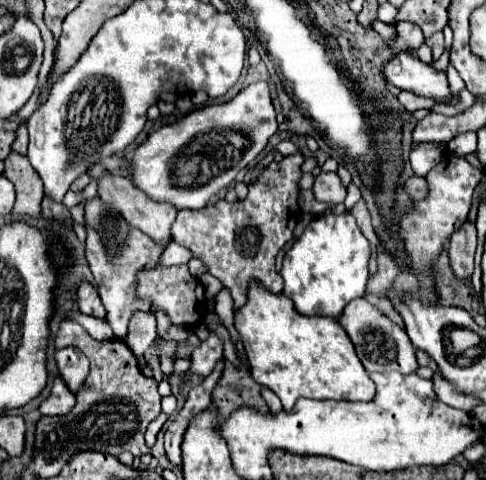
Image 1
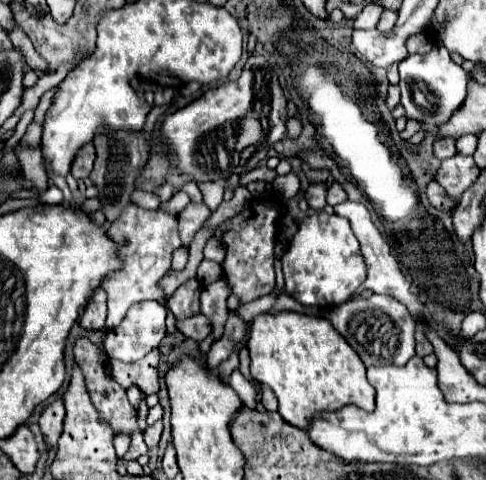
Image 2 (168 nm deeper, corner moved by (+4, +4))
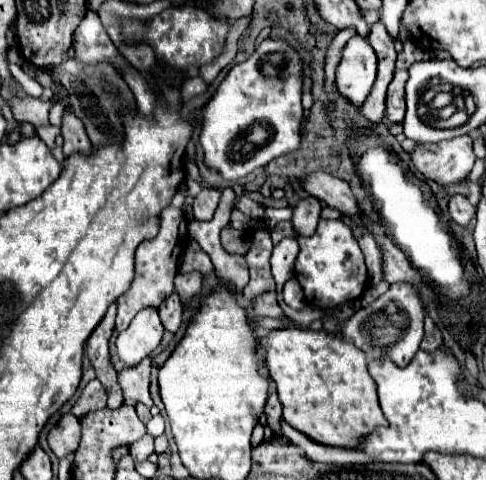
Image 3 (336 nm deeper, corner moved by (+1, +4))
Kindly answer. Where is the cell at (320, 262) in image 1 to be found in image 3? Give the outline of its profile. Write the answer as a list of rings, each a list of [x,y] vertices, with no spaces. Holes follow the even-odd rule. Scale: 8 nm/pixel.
[[[320,219],[314,235],[298,235],[300,253],[294,263],[294,275],[302,285],[306,303],[318,309],[334,309],[348,299],[358,299],[366,285],[368,273],[364,265],[364,255],[352,233],[352,227],[340,219]]]

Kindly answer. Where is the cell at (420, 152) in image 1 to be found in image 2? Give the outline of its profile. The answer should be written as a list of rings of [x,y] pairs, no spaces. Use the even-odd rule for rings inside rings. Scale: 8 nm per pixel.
[[[437,139],[435,145],[433,145],[433,151],[435,151],[435,157],[437,159],[445,159],[445,157],[453,157],[457,155],[457,147],[455,147],[455,139]]]

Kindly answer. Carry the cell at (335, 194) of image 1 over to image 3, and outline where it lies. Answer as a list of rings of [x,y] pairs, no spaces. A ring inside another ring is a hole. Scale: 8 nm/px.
[[[312,195],[304,197],[296,207],[294,207],[294,217],[292,225],[300,235],[312,235],[316,231],[318,219],[320,219],[320,201]]]

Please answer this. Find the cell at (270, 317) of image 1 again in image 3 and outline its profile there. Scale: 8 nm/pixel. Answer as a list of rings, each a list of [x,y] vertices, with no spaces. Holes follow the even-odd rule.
[[[286,327],[270,331],[260,341],[260,349],[264,351],[264,363],[268,367],[270,379],[276,383],[278,389],[278,397],[284,407],[284,421],[310,439],[332,447],[356,447],[358,437],[368,435],[378,425],[386,425],[386,419],[378,405],[376,383],[366,369],[366,357],[360,349],[356,349],[356,345],[352,345],[352,341],[346,341],[336,333],[328,333],[324,329],[312,331]]]

